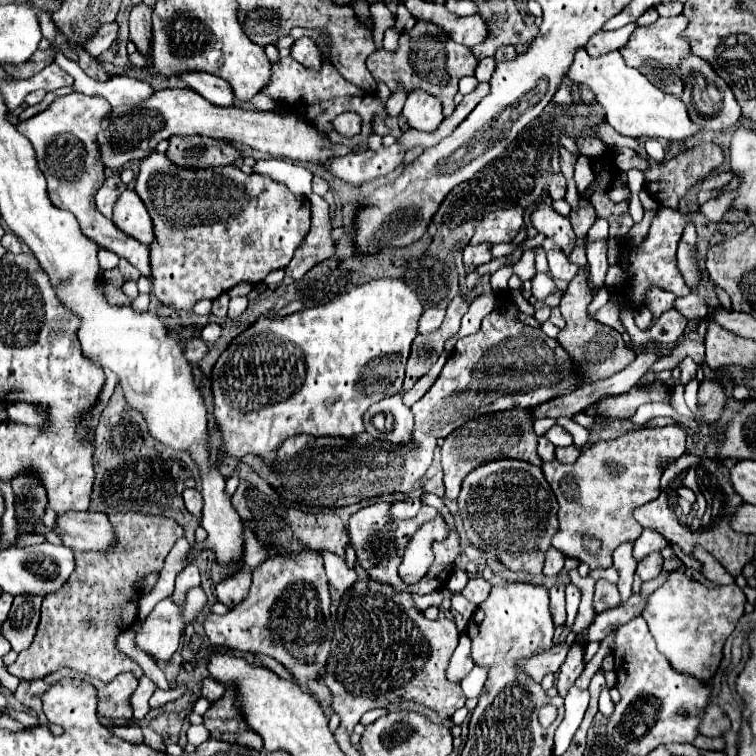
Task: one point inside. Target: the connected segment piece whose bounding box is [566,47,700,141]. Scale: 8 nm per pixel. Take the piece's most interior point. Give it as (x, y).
(635, 108)

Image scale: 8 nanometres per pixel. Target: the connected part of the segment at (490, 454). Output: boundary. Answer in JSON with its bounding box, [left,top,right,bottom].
[442,409,542,499]

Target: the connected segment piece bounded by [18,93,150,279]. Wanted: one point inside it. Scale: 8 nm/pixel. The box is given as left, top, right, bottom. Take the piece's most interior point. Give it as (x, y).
(64, 136)

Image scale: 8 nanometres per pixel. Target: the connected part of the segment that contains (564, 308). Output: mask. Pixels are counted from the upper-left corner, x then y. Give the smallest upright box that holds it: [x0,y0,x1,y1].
[556,295,636,381]

